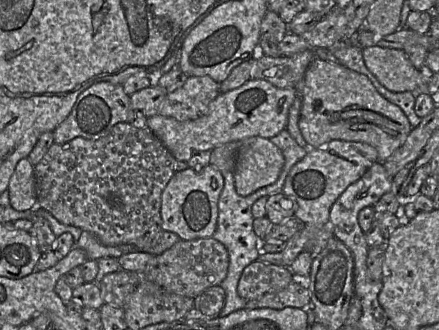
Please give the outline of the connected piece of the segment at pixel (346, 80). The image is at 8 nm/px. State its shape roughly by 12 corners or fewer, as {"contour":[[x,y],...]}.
{"contour":[[315,58],[299,129],[384,162],[413,128],[365,75]]}

